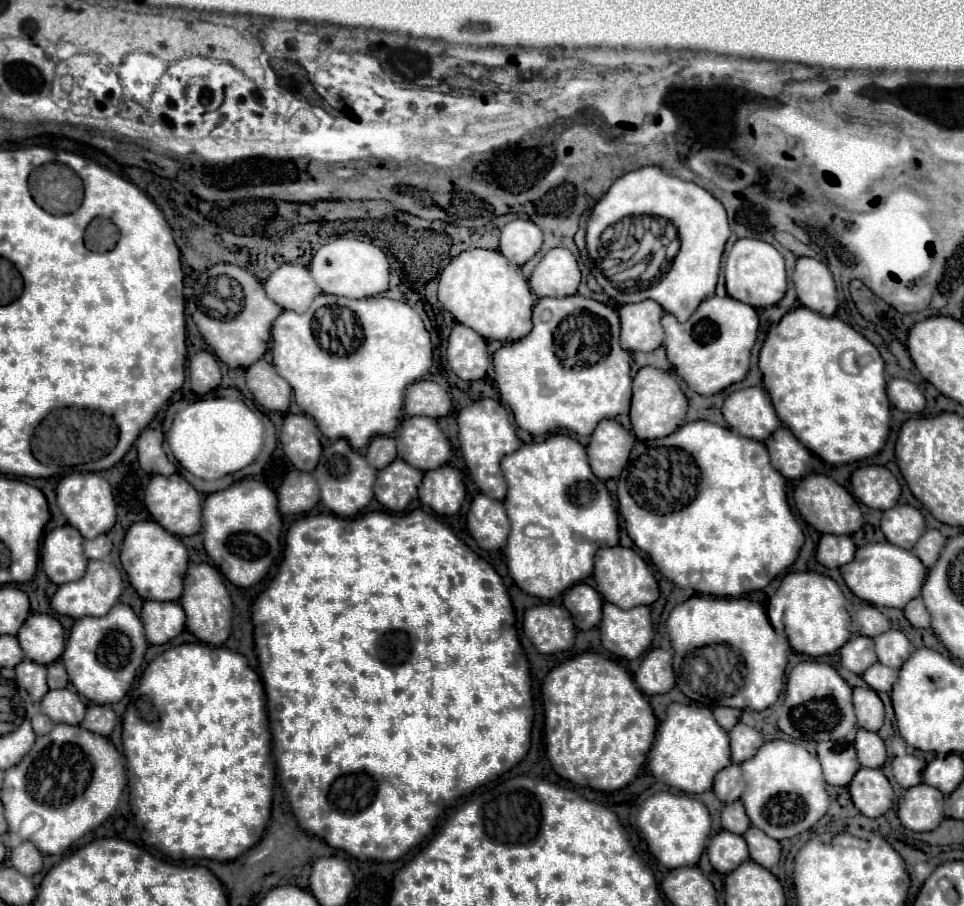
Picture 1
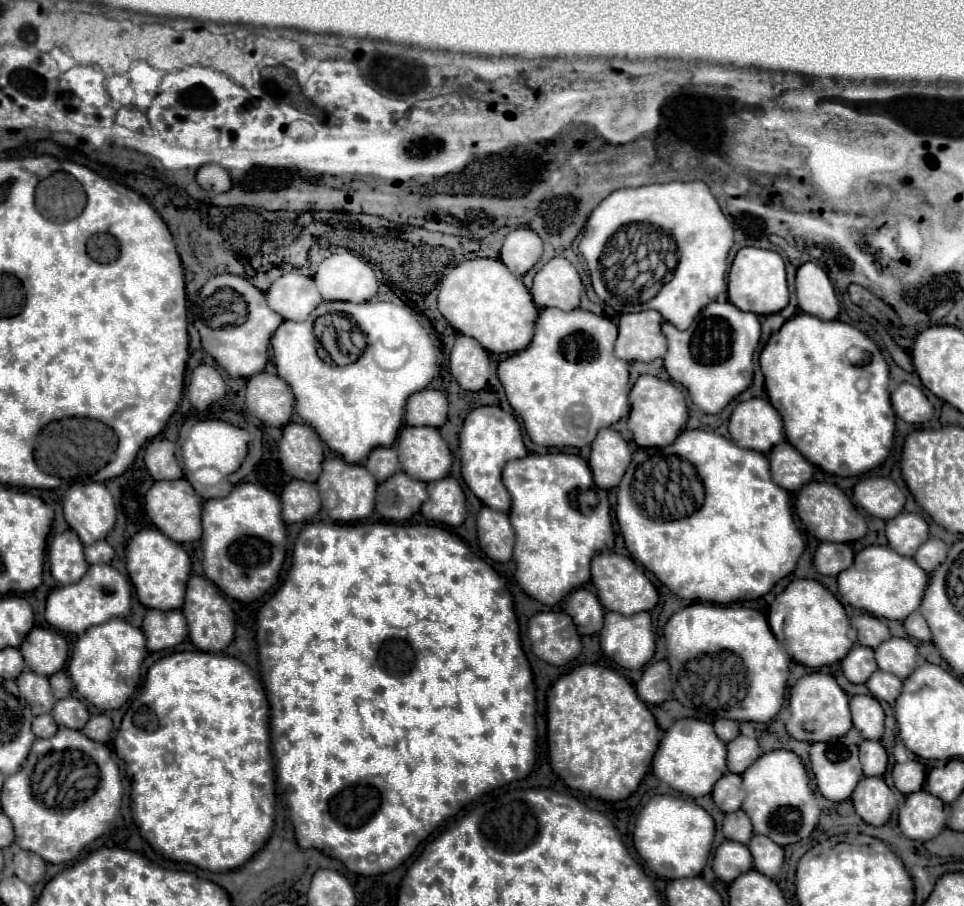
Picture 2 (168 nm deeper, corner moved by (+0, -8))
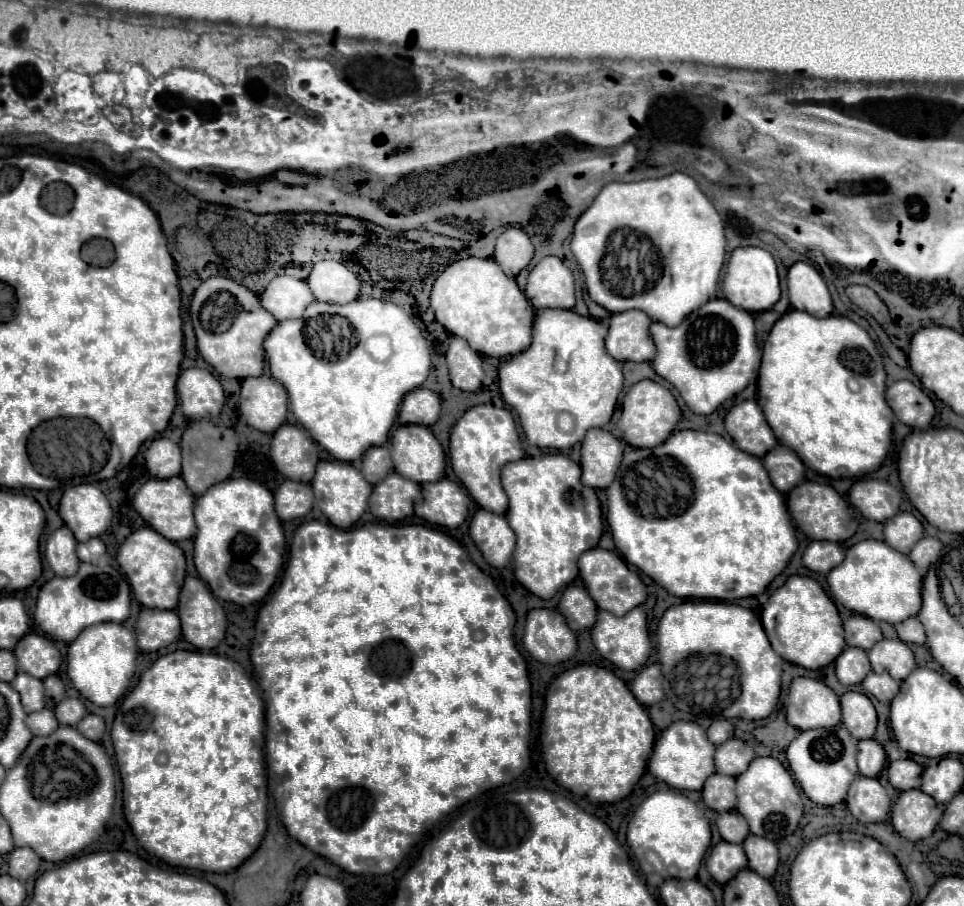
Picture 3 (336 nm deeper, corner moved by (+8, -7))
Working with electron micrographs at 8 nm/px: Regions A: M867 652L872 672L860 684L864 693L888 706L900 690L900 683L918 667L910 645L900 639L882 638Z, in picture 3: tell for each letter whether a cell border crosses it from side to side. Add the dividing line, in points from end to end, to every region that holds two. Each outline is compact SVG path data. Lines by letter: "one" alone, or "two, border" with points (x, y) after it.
A: two, border (872, 671), (888, 673), (899, 683)

